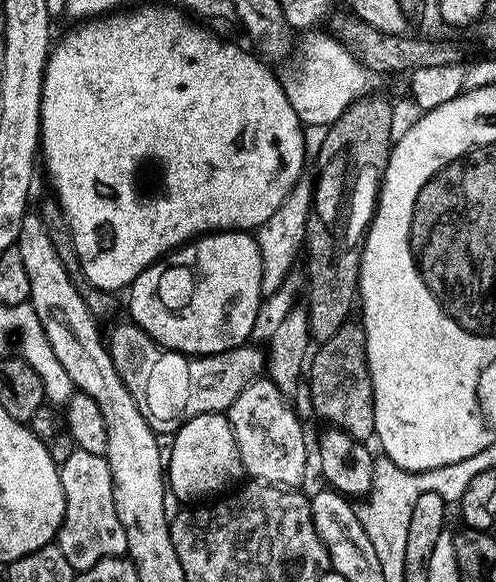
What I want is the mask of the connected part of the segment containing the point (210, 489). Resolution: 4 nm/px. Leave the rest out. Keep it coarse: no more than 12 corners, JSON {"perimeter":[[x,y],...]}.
{"perimeter":[[227,414],[175,433],[166,483],[177,502],[245,473]]}

